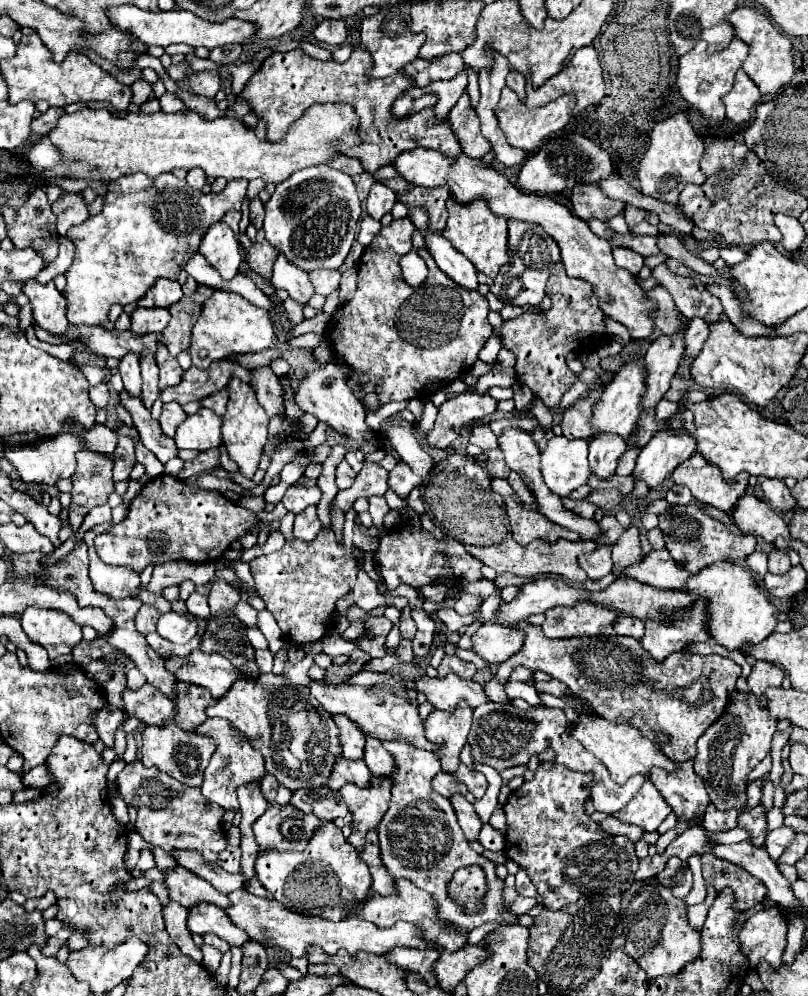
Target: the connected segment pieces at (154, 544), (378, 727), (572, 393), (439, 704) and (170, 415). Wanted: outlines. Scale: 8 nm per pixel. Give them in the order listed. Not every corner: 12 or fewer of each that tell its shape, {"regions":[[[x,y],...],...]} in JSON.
{"regions":[[[162,474],[96,554],[141,573],[212,562],[258,524],[214,490]],[[324,684],[310,694],[380,740],[440,752],[418,708],[382,686]],[[576,382],[562,398],[554,412],[562,412],[578,398],[588,394],[588,386]],[[456,674],[414,680],[416,690],[438,710],[464,698],[472,708],[488,702],[484,688]],[[176,402],[164,404],[160,428],[166,436],[174,436],[186,414]]]}

